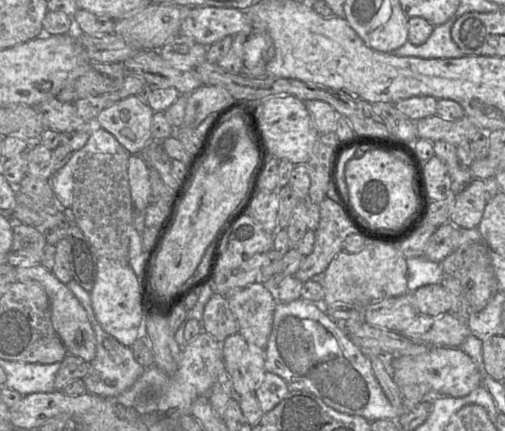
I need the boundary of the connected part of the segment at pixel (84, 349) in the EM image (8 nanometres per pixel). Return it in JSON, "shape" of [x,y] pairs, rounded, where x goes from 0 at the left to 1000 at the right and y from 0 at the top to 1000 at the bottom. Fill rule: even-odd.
{"shape":[[[81,613],[57,622],[32,622],[32,647],[34,654],[75,654],[89,671],[99,696],[105,759],[135,824],[156,828],[168,840],[180,842],[190,819],[188,775],[170,722],[135,666],[107,640],[103,626],[93,626]]]}

